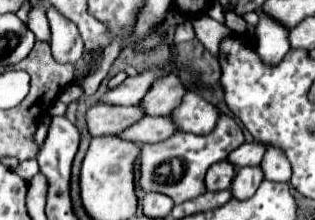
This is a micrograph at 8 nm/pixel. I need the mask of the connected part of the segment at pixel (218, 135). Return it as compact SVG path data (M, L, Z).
M220 115L218 125L212 133L208 135L192 135L192 133L178 133L170 137L168 141L154 143L154 145L144 145L140 153L140 187L144 191L158 191L174 199L174 203L184 203L194 197L200 197L206 193L204 185L204 175L208 167L216 161L222 161L230 155L232 149L238 149L238 145L244 143L242 129L238 123L228 117Z

